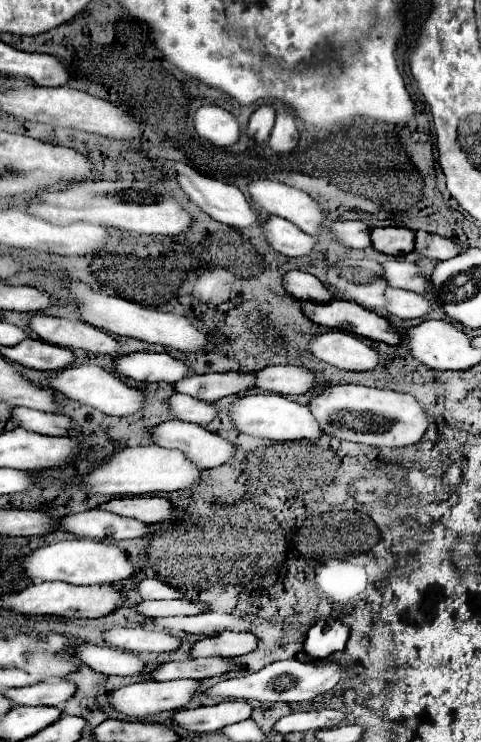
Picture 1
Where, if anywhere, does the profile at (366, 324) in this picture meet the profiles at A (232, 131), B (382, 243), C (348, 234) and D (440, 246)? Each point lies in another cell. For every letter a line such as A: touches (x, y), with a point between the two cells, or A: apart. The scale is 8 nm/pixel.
A: apart
B: apart
C: apart
D: apart

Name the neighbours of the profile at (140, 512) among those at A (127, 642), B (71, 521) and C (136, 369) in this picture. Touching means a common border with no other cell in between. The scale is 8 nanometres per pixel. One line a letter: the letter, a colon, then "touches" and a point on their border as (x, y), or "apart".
A: apart
B: touches (123, 516)
C: apart

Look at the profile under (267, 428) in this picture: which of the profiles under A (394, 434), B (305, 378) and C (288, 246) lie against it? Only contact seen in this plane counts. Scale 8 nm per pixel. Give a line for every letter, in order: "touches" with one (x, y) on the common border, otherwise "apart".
A: touches (316, 419)
B: touches (273, 393)
C: apart

